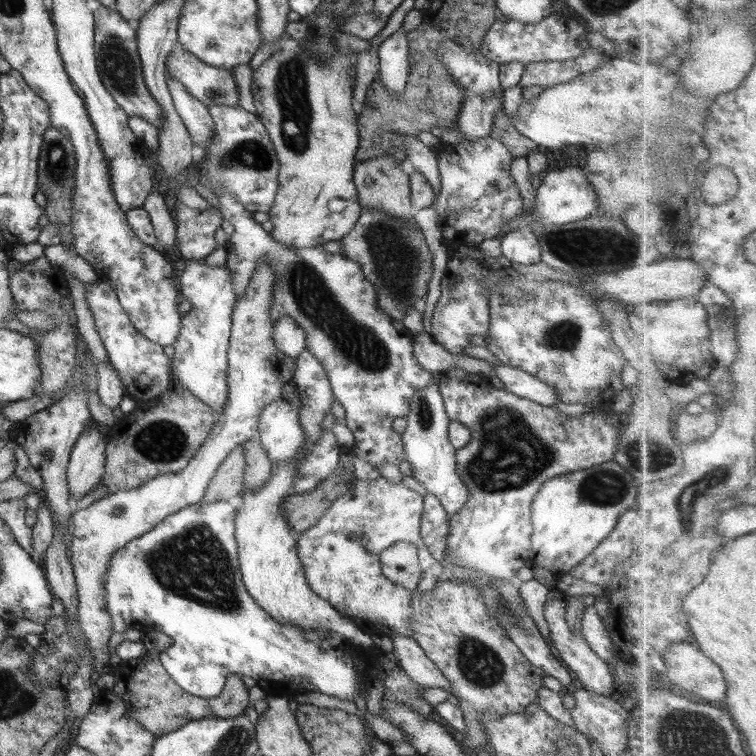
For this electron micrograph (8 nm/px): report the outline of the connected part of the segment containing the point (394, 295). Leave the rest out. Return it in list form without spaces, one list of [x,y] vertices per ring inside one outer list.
[[[361,208],[356,226],[340,238],[342,255],[358,263],[364,277],[374,286],[378,307],[397,322],[402,322],[409,306],[423,310],[433,272],[433,256],[416,222],[392,218],[376,208]]]

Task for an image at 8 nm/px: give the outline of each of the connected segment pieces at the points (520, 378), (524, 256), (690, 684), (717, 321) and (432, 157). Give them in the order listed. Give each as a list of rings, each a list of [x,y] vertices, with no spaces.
[[[492,362],[492,369],[494,369],[494,375],[503,382],[503,390],[538,402],[542,406],[552,406],[559,401],[556,388],[522,369],[502,364],[502,362],[498,364]]]
[[[529,227],[512,230],[499,237],[502,256],[510,263],[538,264],[542,260],[542,250],[538,237]]]
[[[672,641],[664,658],[669,682],[674,682],[710,702],[724,702],[728,698],[728,680],[722,668],[698,646],[688,642],[676,644]]]
[[[711,279],[706,281],[698,298],[706,305],[710,315],[712,346],[719,365],[731,368],[740,357],[740,320],[736,304],[726,290]]]
[[[402,134],[406,147],[406,160],[410,160],[415,170],[423,174],[434,187],[434,192],[440,191],[441,178],[439,172],[438,155],[434,150],[428,148],[415,135]]]

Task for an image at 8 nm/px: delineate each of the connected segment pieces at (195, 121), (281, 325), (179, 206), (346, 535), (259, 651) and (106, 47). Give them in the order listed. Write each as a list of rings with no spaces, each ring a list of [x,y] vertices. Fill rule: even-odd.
[[[167,74],[167,85],[171,94],[172,103],[176,113],[182,118],[184,126],[190,132],[194,144],[204,147],[212,144],[214,138],[214,121],[207,107],[193,96],[178,82]]]
[[[284,316],[273,322],[272,338],[276,348],[290,356],[290,358],[298,358],[307,348],[306,332],[298,326],[296,320]]]
[[[170,202],[177,224],[178,252],[187,260],[203,260],[218,248],[216,230],[222,226],[221,209],[210,205],[210,209],[198,211],[184,203]]]
[[[382,477],[357,479],[315,526],[296,534],[298,558],[312,592],[349,619],[362,620],[385,635],[398,633],[411,637],[413,592],[385,578],[379,558],[388,546],[409,542],[418,547],[425,575],[414,591],[428,592],[443,579],[445,568],[432,556],[420,534],[422,514],[423,496],[402,482],[391,484]]]
[[[228,501],[200,502],[197,505],[188,506],[176,512],[176,514],[164,518],[164,521],[160,522],[154,529],[149,530],[146,534],[140,535],[138,538],[130,540],[124,547],[120,547],[120,549],[116,550],[112,557],[110,557],[110,566],[108,571],[106,571],[104,580],[106,604],[108,604],[110,618],[112,618],[112,632],[123,634],[128,628],[136,628],[136,630],[143,632],[160,631],[167,634],[173,639],[173,643],[159,654],[160,662],[166,669],[166,672],[176,681],[176,684],[178,684],[182,690],[199,698],[216,698],[225,687],[228,675],[244,674],[244,676],[250,676],[250,678],[256,680],[257,685],[262,688],[265,693],[304,699],[305,695],[309,692],[321,692],[322,694],[328,694],[328,696],[335,696],[341,700],[349,701],[355,701],[356,694],[363,693],[365,700],[367,700],[367,687],[361,687],[362,676],[357,674],[353,658],[350,656],[350,652],[352,653],[356,648],[348,638],[344,635],[336,634],[336,632],[318,632],[318,630],[304,632],[304,630],[300,630],[300,628],[296,628],[296,626],[280,624],[280,622],[276,622],[264,608],[258,606],[256,600],[246,591],[239,569],[239,560],[237,557],[238,543],[234,536],[236,516],[237,509],[231,506]]]
[[[101,4],[94,11],[96,60],[102,84],[112,94],[117,106],[129,117],[142,117],[146,122],[154,124],[156,128],[164,122],[163,109],[153,98],[146,87],[142,76],[140,57],[138,56],[134,28],[130,28],[128,21],[122,18],[115,9]]]

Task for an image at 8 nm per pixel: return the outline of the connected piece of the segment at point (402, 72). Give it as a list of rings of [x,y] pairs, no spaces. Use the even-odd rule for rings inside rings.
[[[402,27],[378,48],[379,76],[391,94],[403,92],[410,74],[409,41]]]

